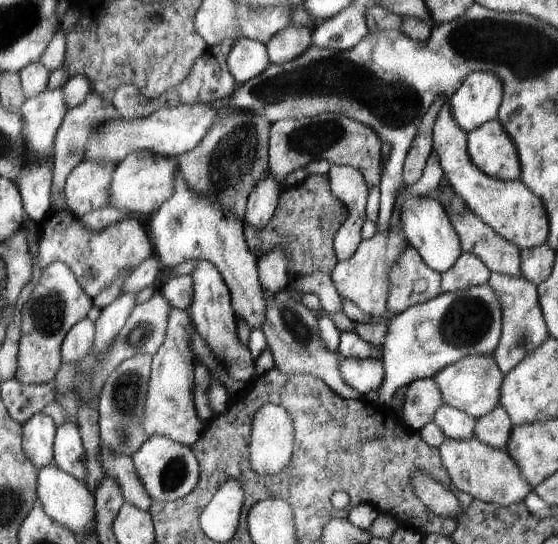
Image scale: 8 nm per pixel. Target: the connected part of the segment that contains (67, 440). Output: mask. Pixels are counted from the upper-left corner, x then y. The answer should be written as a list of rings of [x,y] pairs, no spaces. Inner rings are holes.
[[[68,421],[58,426],[53,444],[53,460],[57,467],[77,480],[83,481],[87,476],[87,458],[78,426]]]

